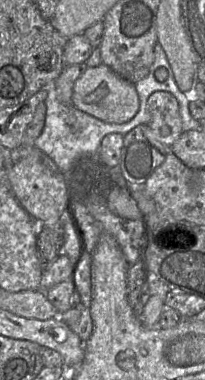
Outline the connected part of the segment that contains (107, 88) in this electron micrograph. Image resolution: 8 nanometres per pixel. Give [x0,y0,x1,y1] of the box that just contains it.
[72,66,140,124]

